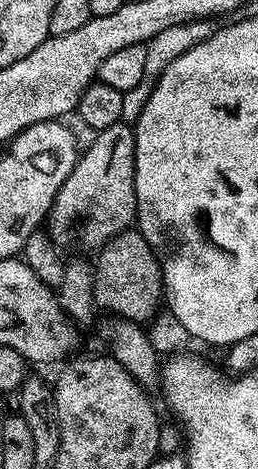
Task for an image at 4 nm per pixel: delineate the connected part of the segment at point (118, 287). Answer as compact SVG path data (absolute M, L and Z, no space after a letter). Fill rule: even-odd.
M138 229L125 230L117 238L111 239L103 250L98 252L97 259L99 264L94 264L93 270L95 272L95 305L100 312L108 311L106 313L108 316L127 319L130 323L140 325L146 324L159 315L161 304L165 299L163 270L159 267L159 259L153 253L149 241L145 241L145 237Z

